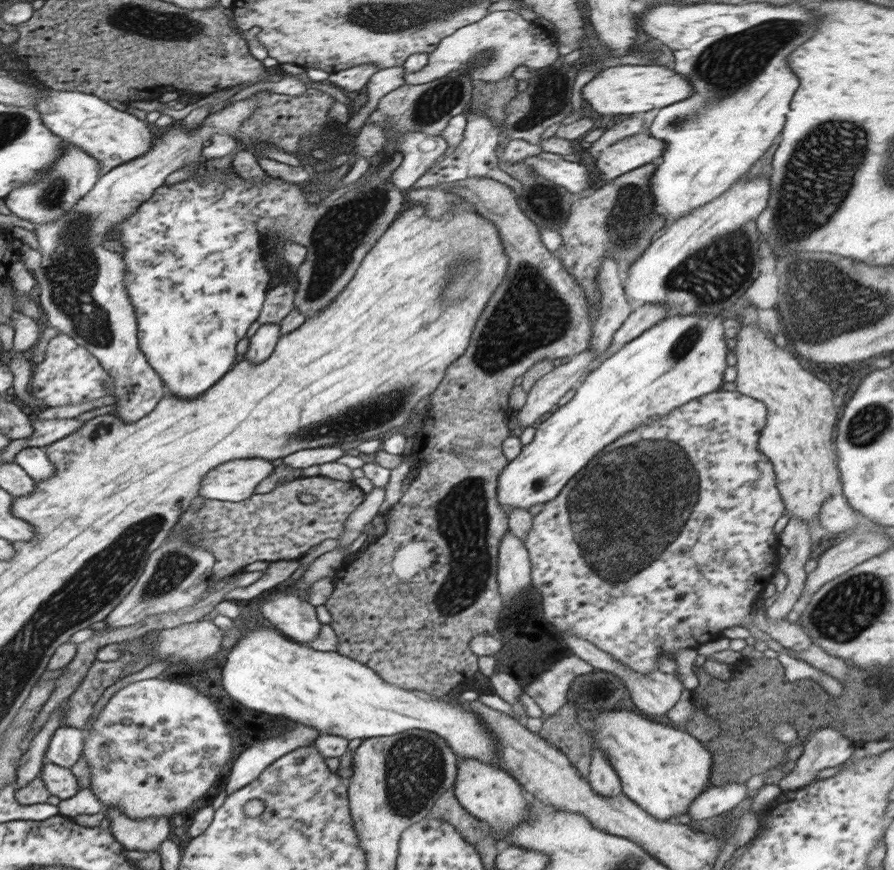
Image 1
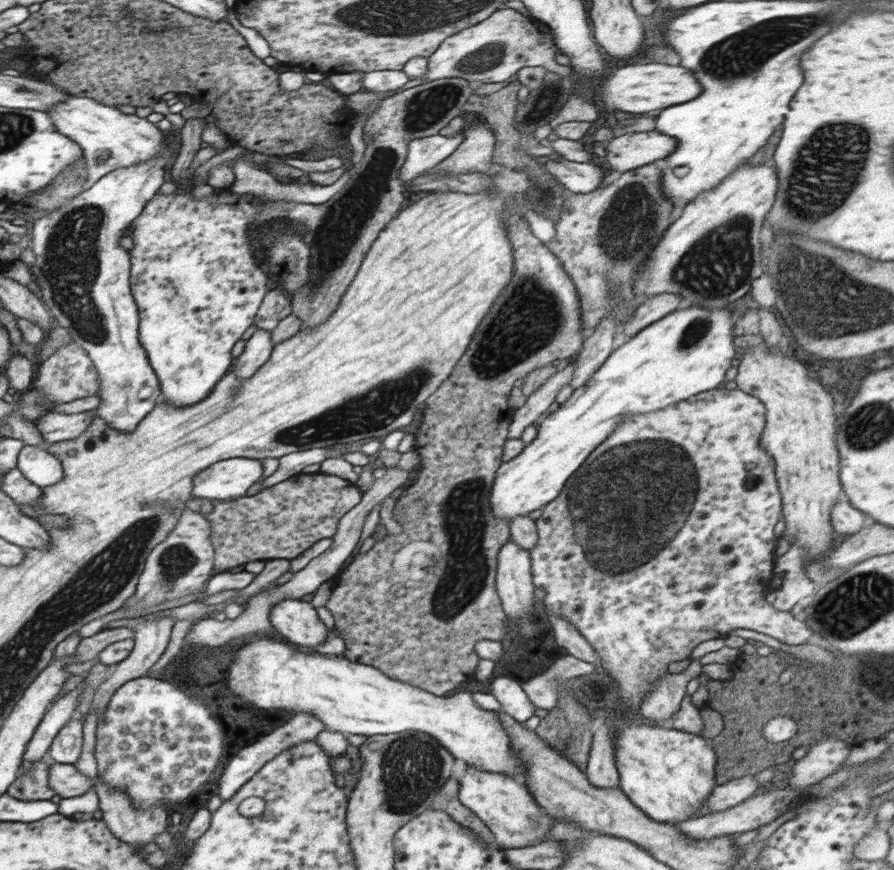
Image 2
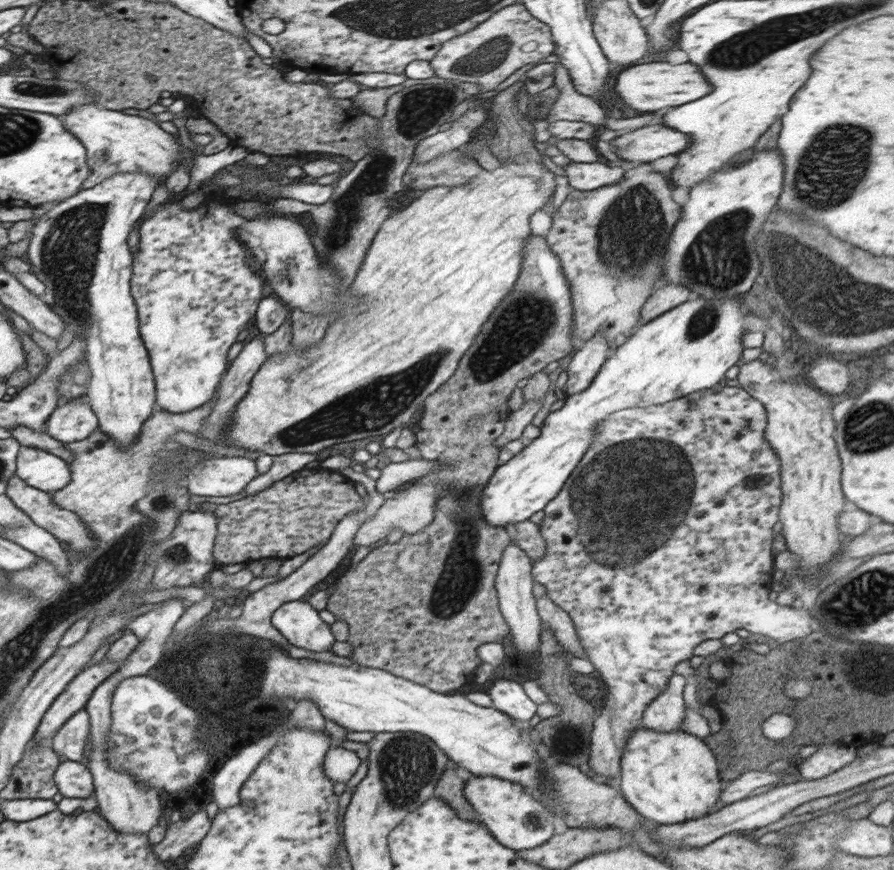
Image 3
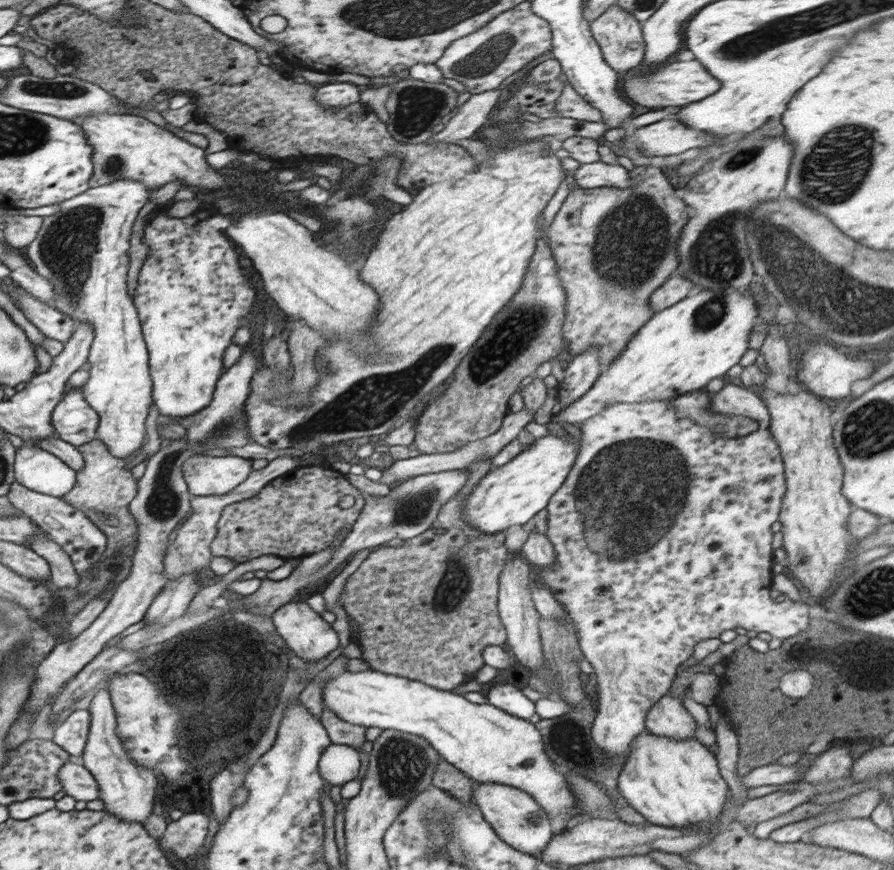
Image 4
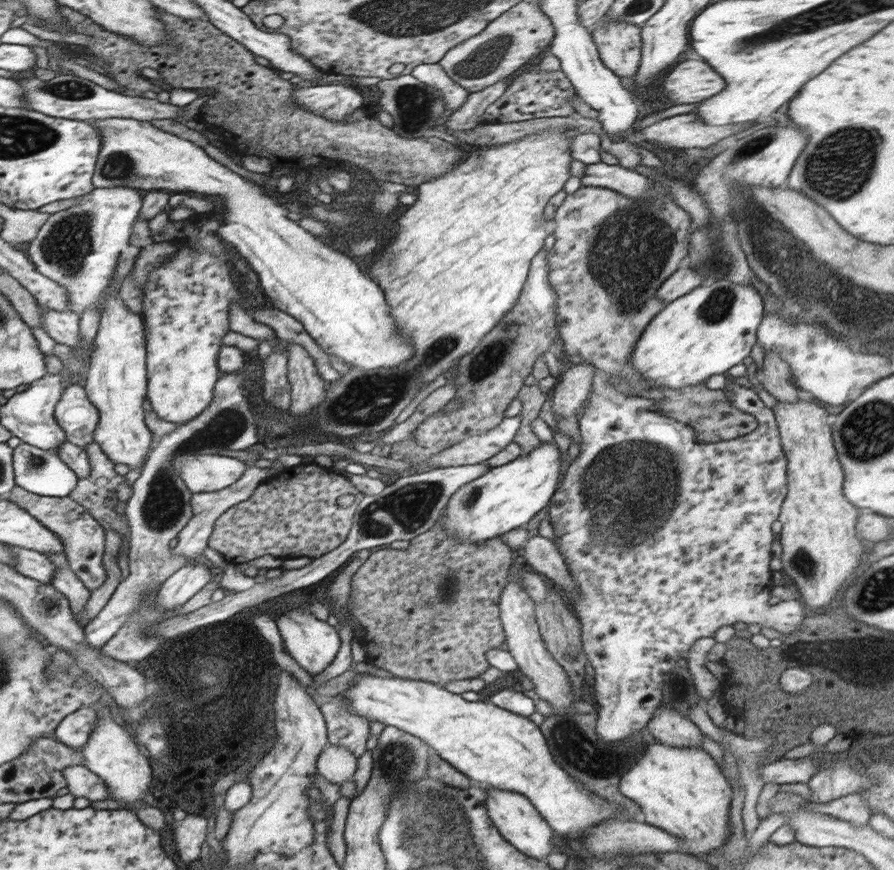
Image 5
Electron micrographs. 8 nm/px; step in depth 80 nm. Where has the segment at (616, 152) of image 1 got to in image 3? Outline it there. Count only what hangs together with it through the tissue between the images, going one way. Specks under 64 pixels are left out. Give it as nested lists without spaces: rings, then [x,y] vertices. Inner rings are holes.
[[[663,124],[634,129],[626,135],[614,138],[610,143],[617,148],[618,156],[626,160],[626,167],[651,163],[670,154],[677,155],[690,144],[694,144],[687,134]]]

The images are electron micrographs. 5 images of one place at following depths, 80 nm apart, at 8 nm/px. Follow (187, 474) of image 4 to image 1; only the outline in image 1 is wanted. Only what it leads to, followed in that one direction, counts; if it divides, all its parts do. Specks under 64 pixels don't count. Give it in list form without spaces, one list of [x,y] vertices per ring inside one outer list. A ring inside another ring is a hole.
[[[231,460],[202,477],[198,494],[205,499],[242,502],[254,494],[262,480],[274,472],[271,460]]]

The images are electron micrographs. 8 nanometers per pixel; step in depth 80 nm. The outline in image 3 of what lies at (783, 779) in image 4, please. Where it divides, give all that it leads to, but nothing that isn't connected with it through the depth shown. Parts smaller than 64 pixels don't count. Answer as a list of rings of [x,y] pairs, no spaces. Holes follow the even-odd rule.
[[[757,770],[752,774],[741,774],[733,781],[724,784],[716,808],[720,810],[722,806],[728,806],[746,798],[752,790],[767,784],[776,785],[779,780],[781,780],[780,772],[768,773],[766,770]]]

